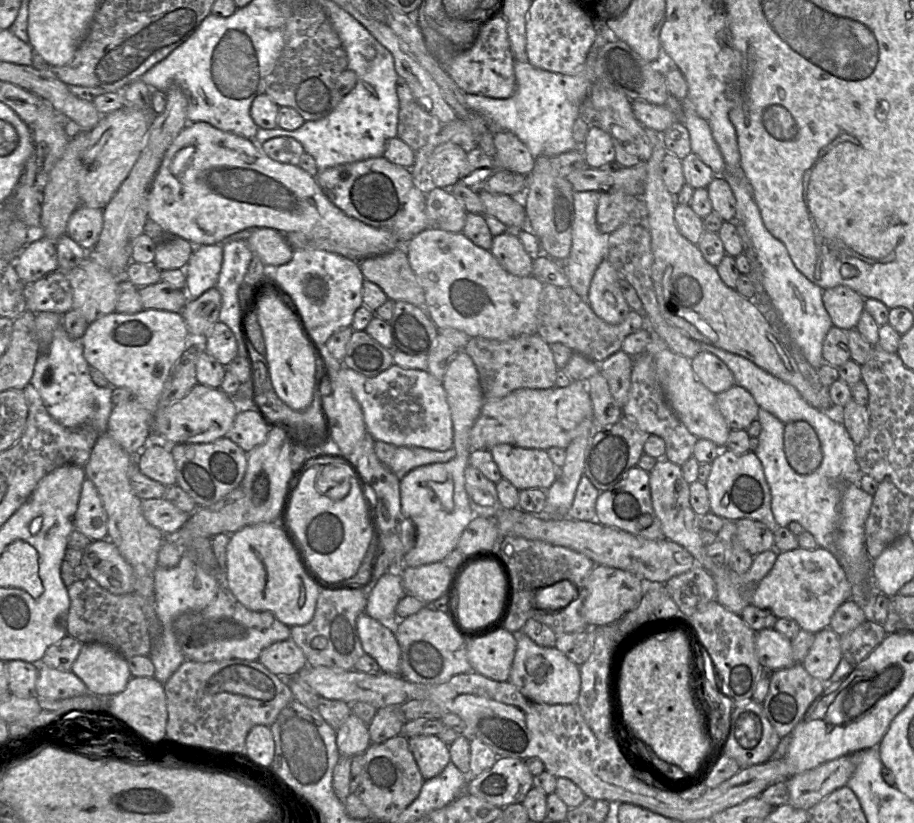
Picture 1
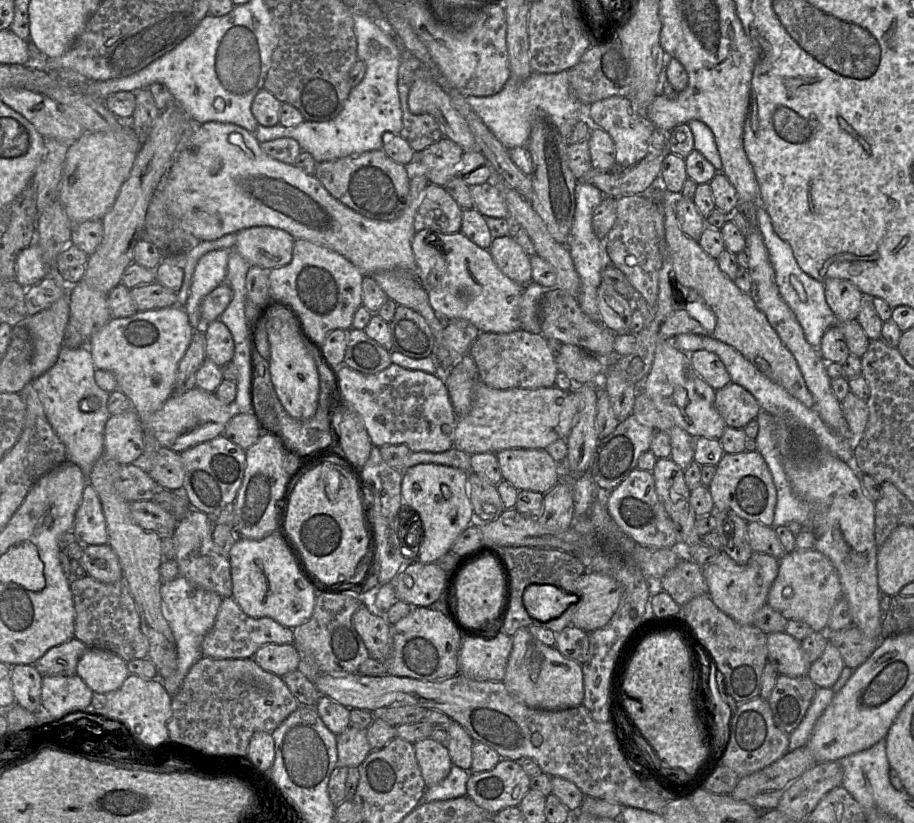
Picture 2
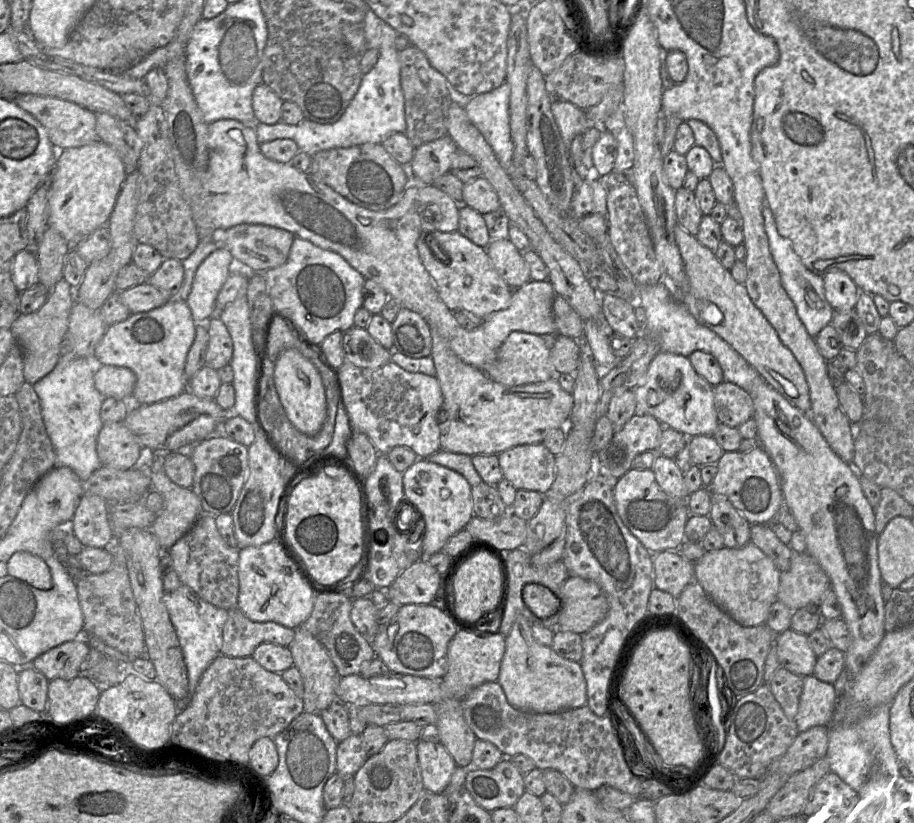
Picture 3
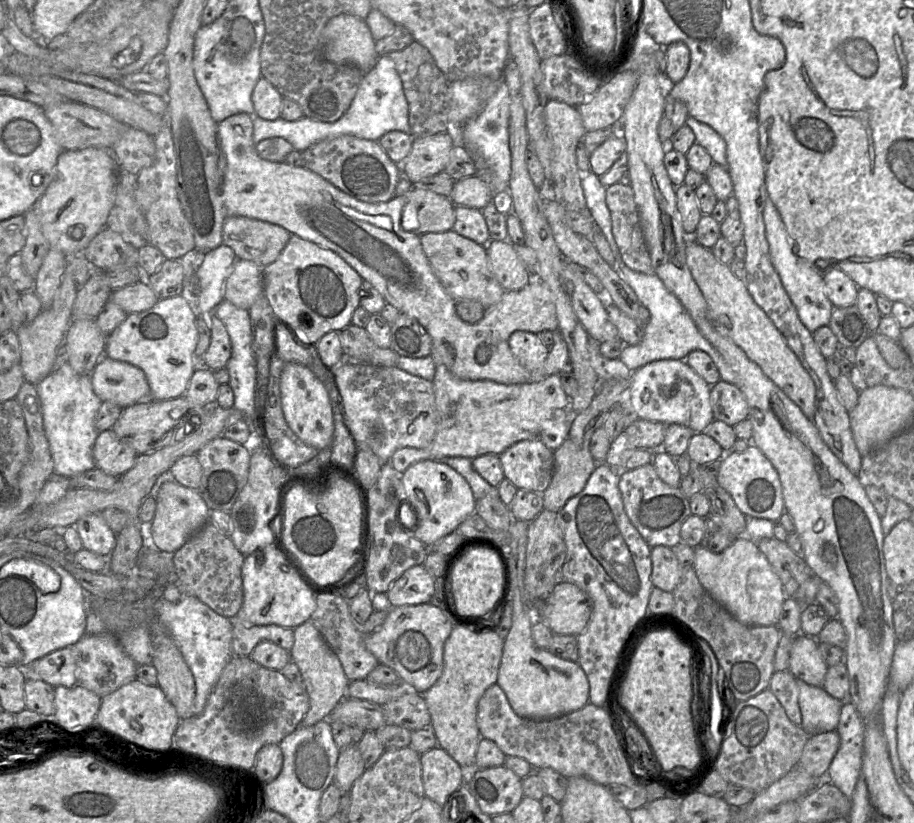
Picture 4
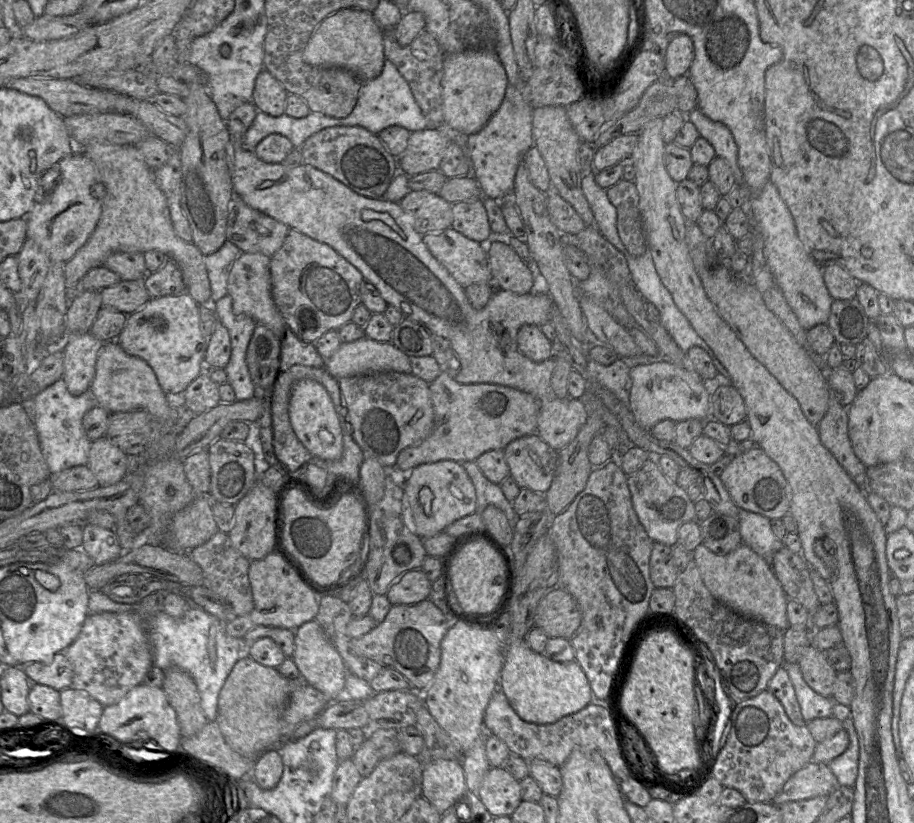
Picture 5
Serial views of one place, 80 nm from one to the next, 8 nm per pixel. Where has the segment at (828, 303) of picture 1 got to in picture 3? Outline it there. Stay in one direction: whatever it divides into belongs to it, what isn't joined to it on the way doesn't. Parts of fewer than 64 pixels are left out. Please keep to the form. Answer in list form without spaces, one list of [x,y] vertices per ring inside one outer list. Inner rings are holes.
[[[829,272],[822,279],[826,300],[834,311],[855,308],[860,290],[847,274]]]

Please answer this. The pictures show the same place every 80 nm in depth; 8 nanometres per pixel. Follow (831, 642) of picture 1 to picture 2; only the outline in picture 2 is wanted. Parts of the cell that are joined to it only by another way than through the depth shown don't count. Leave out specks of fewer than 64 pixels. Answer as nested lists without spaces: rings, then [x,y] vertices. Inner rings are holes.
[[[828,641],[821,657],[811,663],[807,676],[817,688],[832,688],[844,667],[839,650]]]

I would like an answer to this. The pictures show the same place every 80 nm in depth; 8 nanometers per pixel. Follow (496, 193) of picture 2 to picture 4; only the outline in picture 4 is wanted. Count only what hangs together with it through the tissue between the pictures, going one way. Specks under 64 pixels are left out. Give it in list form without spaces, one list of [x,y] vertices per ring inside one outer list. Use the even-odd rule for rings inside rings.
[[[473,175],[455,181],[449,198],[456,206],[482,210],[493,200],[493,192],[482,176]]]

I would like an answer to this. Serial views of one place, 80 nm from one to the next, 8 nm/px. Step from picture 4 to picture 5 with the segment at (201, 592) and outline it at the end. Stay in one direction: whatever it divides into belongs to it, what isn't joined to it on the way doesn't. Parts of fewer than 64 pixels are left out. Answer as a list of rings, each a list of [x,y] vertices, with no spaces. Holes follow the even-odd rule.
[[[217,531],[207,542],[191,549],[187,554],[202,569],[203,586],[223,598],[237,616],[247,615],[253,610],[254,603],[248,577],[251,561],[233,547],[226,533]]]

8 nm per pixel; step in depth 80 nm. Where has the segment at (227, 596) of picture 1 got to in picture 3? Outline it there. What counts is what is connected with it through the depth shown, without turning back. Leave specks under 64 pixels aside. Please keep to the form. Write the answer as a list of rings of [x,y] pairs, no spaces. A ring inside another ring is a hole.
[[[237,607],[228,611],[220,654],[229,657],[250,657],[261,643],[289,647],[294,638],[295,629],[270,621],[251,621]]]

